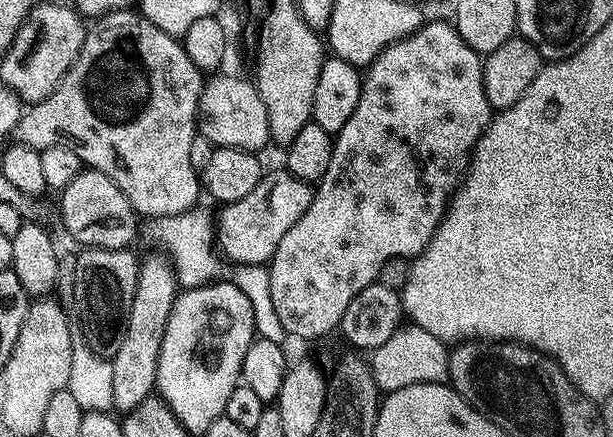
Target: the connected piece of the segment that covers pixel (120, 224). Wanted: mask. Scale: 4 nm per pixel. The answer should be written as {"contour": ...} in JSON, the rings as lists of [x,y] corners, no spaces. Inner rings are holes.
{"contour":[[[80,169],[72,180],[59,192],[60,219],[68,235],[81,248],[101,247],[102,249],[125,249],[136,235],[136,210],[126,201],[126,193],[106,177],[106,173],[91,169]]]}

